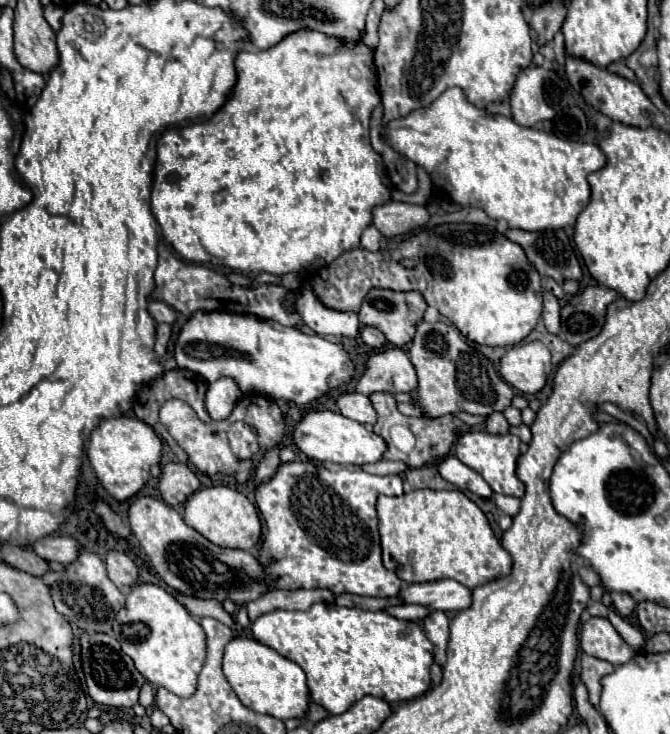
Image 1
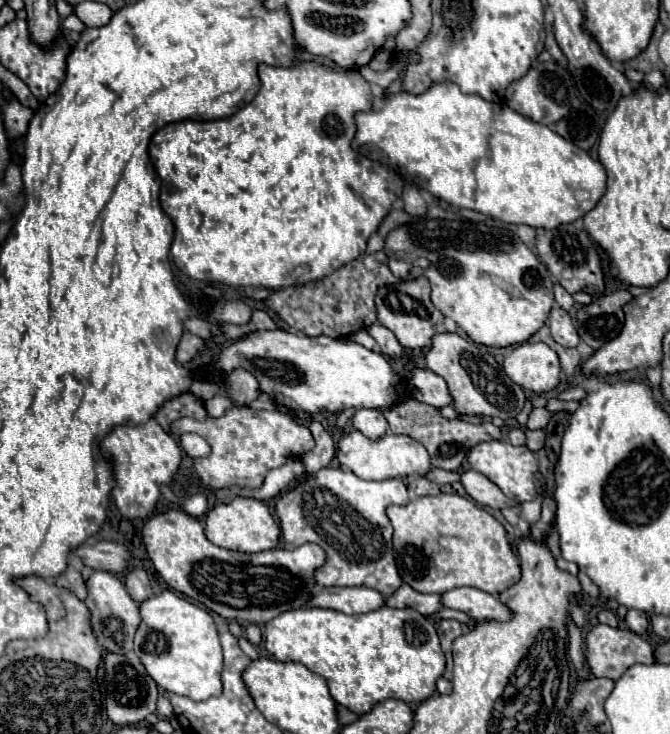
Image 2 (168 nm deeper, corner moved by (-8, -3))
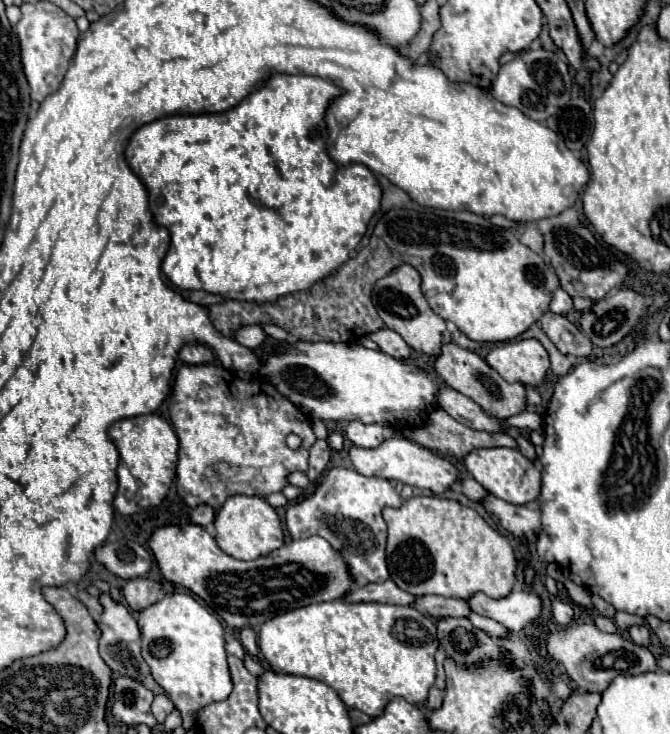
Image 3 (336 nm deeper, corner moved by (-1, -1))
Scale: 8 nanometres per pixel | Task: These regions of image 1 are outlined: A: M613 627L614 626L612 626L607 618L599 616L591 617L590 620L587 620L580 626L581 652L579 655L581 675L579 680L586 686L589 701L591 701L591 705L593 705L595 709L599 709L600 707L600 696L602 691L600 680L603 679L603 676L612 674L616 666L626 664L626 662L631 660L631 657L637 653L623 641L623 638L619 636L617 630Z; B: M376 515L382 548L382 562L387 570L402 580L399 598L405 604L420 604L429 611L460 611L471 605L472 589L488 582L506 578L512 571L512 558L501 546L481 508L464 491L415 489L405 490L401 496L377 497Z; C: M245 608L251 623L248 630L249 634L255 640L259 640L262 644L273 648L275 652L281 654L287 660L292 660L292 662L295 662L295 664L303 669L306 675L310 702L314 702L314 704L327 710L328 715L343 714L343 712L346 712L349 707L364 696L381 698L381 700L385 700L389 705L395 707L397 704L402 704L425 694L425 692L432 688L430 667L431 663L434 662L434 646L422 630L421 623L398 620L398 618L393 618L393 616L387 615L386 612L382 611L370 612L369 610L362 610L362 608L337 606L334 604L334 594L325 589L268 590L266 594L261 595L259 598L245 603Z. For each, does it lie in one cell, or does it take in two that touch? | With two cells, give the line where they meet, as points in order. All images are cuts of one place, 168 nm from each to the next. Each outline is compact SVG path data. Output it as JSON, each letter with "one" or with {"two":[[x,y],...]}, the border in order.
{"A":{"two":[[581,652],[606,659],[615,666]]},"B":{"two":[[403,584],[451,578],[456,579],[471,589]]},"C":{"two":[[333,603],[317,601],[304,610],[273,609],[262,613],[251,623]]}}

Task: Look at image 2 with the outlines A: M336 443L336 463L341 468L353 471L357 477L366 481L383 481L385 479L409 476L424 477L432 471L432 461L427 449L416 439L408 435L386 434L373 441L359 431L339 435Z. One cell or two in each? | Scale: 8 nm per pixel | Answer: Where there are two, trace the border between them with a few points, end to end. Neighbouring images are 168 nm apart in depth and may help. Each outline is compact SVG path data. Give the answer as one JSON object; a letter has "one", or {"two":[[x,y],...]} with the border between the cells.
{"A":"one"}

